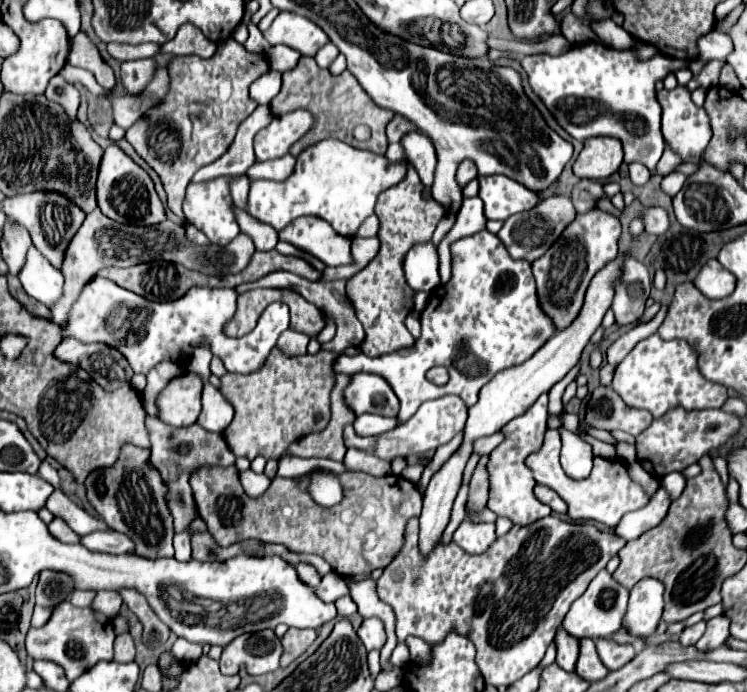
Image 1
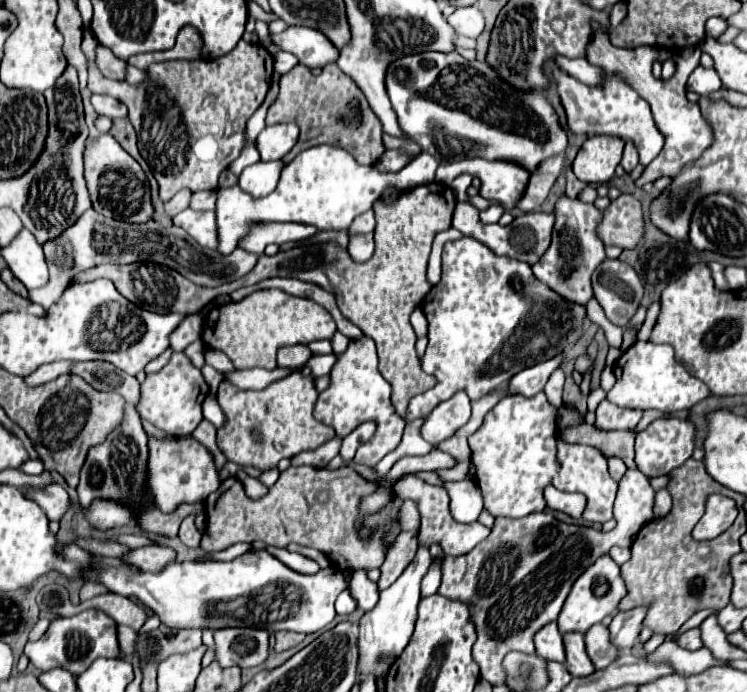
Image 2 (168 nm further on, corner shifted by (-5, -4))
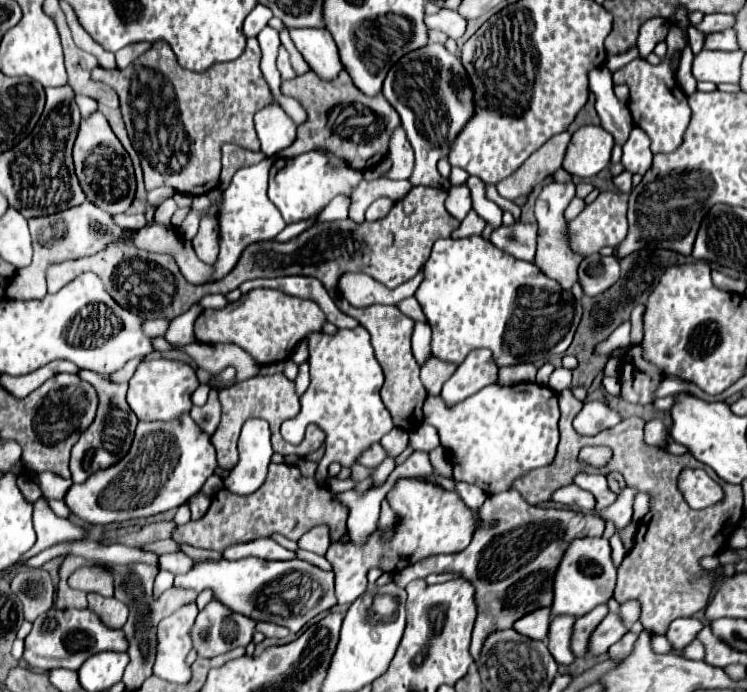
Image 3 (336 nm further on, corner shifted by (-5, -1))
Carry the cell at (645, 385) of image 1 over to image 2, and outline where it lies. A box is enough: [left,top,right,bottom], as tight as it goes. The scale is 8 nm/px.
[607,341,709,413]

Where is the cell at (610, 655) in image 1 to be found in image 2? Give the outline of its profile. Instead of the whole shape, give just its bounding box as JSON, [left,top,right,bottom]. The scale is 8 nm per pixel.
[585,623,619,669]

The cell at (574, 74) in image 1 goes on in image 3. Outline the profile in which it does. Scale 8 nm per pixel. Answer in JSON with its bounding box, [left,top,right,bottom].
[621,126,653,174]

